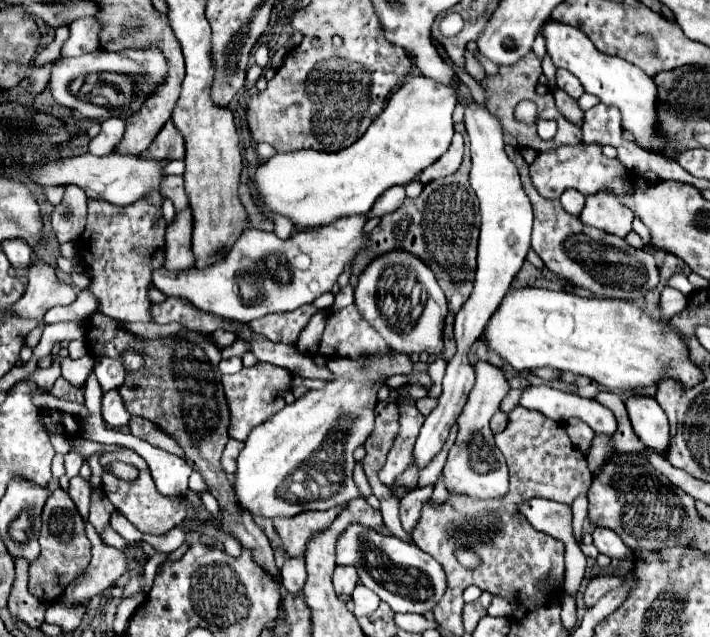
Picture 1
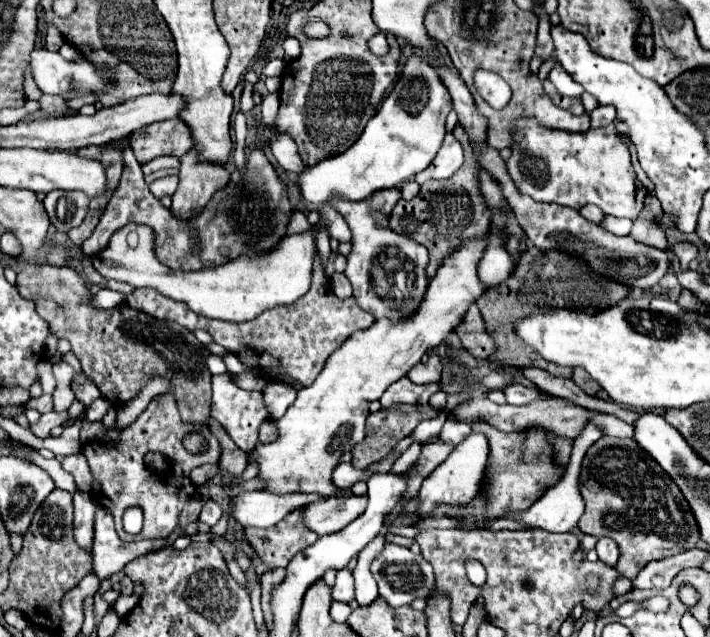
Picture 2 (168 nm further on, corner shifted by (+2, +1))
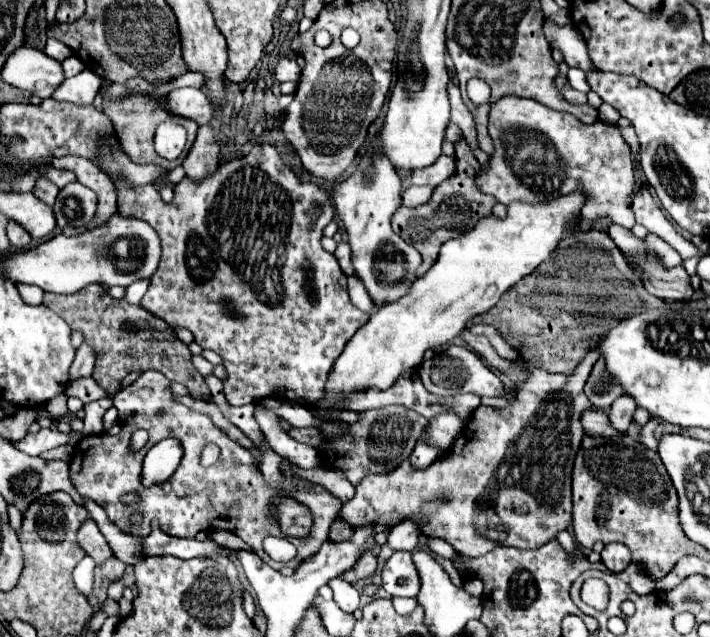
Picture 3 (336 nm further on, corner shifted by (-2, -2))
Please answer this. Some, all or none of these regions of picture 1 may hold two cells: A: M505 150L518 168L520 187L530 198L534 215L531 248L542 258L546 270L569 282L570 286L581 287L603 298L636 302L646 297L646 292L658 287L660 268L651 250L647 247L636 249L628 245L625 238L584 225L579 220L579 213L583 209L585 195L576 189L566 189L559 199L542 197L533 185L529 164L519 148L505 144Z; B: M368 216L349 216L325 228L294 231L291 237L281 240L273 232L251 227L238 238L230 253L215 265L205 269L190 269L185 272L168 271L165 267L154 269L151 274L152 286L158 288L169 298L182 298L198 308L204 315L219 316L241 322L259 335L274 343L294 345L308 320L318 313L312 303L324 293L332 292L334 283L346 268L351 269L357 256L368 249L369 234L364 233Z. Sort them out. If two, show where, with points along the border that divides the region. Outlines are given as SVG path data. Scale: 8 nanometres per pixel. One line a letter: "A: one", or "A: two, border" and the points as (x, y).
A: two, border (559, 199), (561, 206), (565, 210), (578, 216)
B: two, border (311, 304), (302, 304), (291, 311), (268, 313), (254, 318), (245, 324)

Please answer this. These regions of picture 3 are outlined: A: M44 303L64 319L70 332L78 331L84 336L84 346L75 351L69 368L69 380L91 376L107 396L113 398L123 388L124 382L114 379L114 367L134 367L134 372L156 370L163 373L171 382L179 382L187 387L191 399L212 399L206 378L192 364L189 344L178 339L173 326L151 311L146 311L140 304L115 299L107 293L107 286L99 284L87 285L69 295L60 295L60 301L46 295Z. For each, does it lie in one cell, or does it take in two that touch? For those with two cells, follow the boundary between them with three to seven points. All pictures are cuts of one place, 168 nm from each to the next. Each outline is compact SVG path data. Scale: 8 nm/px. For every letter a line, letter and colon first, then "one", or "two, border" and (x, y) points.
A: two, border (84, 346), (87, 345), (93, 351), (94, 365), (91, 376)

